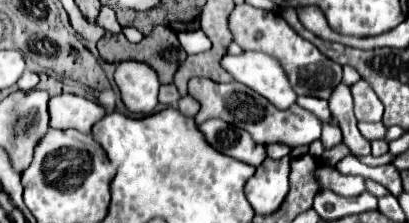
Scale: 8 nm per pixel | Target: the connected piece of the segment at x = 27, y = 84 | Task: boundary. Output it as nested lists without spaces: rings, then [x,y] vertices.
[[[27,70],[27,72],[23,74],[23,78],[17,82],[17,88],[19,88],[19,90],[33,90],[37,84],[39,84],[39,74]]]

